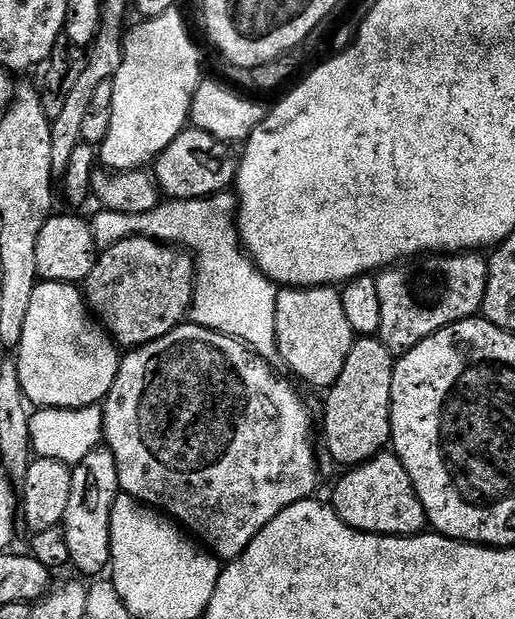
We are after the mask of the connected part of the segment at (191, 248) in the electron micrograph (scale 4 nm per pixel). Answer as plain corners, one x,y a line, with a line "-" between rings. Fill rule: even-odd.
227,189
199,199
166,199
156,205
156,209
148,209
148,213
116,213
98,209
94,219
89,220
90,228
99,248
105,249
111,243
119,243
129,239
131,235
146,235
159,243
177,245
194,256
196,274
194,276
194,300
190,306
189,322
227,335
233,339
241,339
250,350
255,351
261,359
274,361
278,359
278,342
276,341
276,301
279,288
268,276
254,264
246,253
242,239
238,235
238,197
233,190

